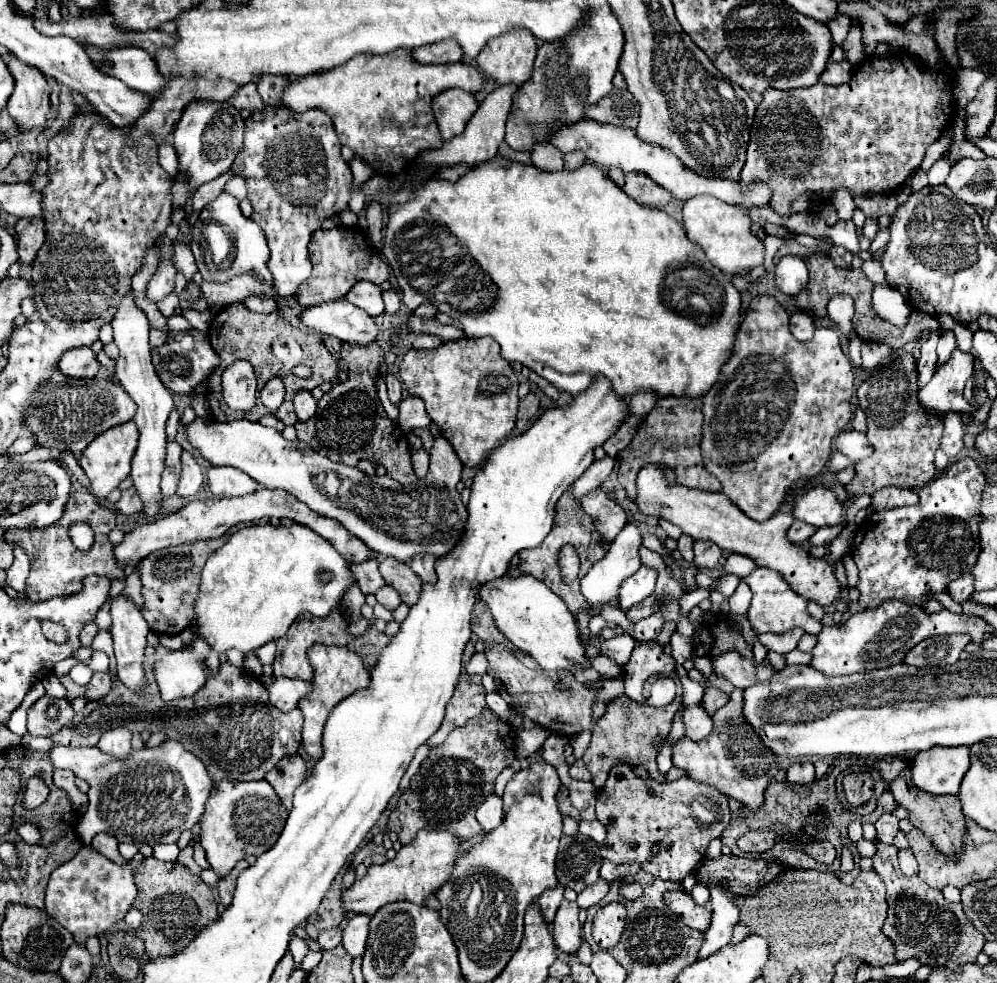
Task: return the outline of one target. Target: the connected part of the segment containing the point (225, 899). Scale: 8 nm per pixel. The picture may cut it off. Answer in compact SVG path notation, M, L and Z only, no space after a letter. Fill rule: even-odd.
M239 861L239 863L233 867L233 871L231 871L229 875L225 875L225 877L221 877L221 879L219 879L217 891L219 891L219 899L221 899L221 903L223 903L225 907L229 907L229 905L231 905L233 889L235 889L237 877L239 877L239 873L241 873L243 869L247 869L247 867L249 867L249 865L247 865L247 861Z

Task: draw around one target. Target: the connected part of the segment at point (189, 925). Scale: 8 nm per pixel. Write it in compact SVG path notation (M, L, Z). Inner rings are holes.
M149 857L135 871L135 881L139 895L133 907L137 907L143 913L143 921L137 929L129 933L143 939L147 961L177 955L197 937L199 931L203 931L209 923L213 923L219 917L213 889L181 863L165 863L157 861L155 857Z

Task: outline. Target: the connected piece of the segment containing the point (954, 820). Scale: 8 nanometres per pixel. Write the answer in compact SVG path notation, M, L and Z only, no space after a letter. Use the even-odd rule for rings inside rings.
M909 769L899 773L899 777L891 781L891 789L889 791L895 795L895 801L909 811L909 821L927 835L927 839L933 843L933 847L941 855L951 857L951 859L961 855L967 827L965 827L965 817L961 813L961 803L959 803L957 795L931 795L931 793L921 791L919 787L915 787L911 783Z

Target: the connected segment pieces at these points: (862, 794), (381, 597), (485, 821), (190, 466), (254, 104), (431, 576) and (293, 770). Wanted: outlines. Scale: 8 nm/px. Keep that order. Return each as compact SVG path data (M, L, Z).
M863 771L863 773L847 773L843 777L843 791L845 791L845 799L851 807L859 807L863 803L867 803L867 797L873 795L873 787L875 781L871 777L871 773Z
M389 585L381 587L381 589L375 593L375 597L377 597L377 601L379 601L385 609L389 609L389 611L395 611L395 609L401 605L399 593L397 593L393 587L389 587Z
M495 793L487 795L483 803L477 807L477 821L481 823L485 833L489 833L501 823L501 799Z
M183 451L181 465L183 465L183 473L181 473L181 481L177 487L177 495L189 499L199 493L201 483L203 483L203 475L201 475L201 467L195 463L195 459L189 451Z
M247 83L247 87L239 89L231 99L229 103L237 109L249 109L249 111L257 111L257 109L263 109L263 103L261 103L261 97L257 93L257 85L255 83Z
M417 555L411 561L411 569L421 577L423 583L435 583L437 575L435 575L435 567L433 567L435 559L431 555Z
M301 755L283 757L265 777L269 785L275 789L279 799L287 809L291 809L293 791L307 779L307 765L301 759Z

